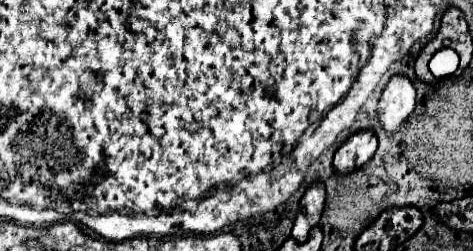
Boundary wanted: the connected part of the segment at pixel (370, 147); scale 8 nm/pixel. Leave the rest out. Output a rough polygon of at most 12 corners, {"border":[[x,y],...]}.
{"border":[[358,131],[334,153],[334,171],[354,173],[378,147],[376,135]]}

